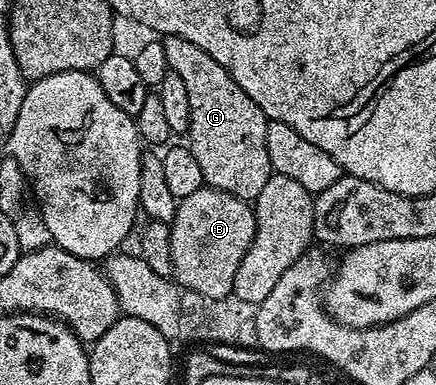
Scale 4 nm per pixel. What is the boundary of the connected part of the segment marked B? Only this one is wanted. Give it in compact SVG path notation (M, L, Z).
M203 185L199 192L180 199L175 220L169 223L171 232L172 277L182 291L198 293L202 300L222 300L233 293L232 284L240 261L255 238L254 207L242 198Z

